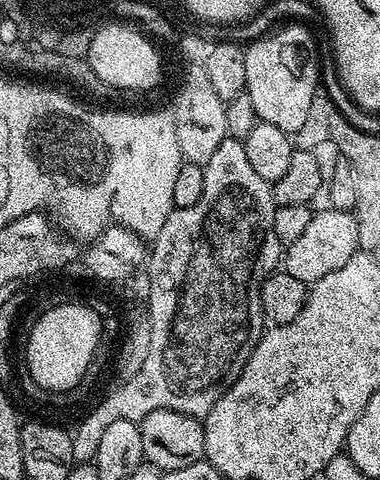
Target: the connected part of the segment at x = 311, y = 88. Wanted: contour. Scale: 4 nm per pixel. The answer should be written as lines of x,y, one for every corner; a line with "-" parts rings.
282,25
246,47
244,94
252,97
252,106
261,122
284,129
288,136
304,129
313,95
320,90
318,48
315,46
315,32
310,30
306,25

